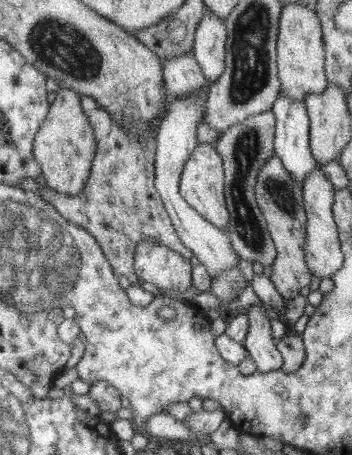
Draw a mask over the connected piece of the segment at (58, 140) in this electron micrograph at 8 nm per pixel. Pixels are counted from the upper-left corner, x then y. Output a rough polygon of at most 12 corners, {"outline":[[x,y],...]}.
{"outline":[[60,89],[32,154],[54,191],[80,194],[96,153],[81,95]]}

